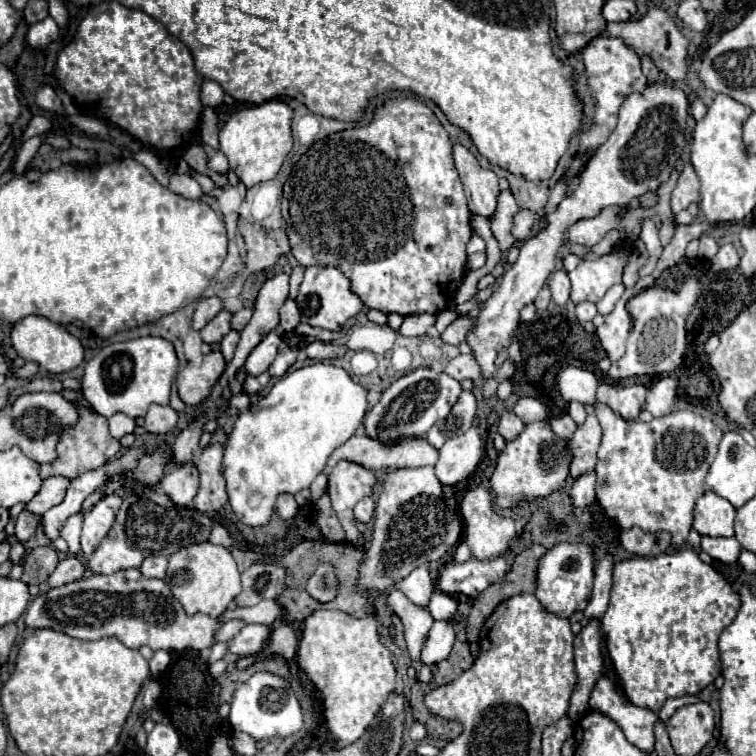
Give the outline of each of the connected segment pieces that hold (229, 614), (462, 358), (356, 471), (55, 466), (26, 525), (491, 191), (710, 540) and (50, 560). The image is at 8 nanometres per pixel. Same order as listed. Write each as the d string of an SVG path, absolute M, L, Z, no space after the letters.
M260 601L258 605L254 607L246 607L246 609L234 609L234 611L226 611L222 615L222 621L228 621L228 619L244 619L244 621L250 621L250 623L264 623L264 625L272 625L278 617L282 615L282 607L278 601Z
M466 351L466 353L460 353L458 357L454 357L454 359L448 363L446 373L448 373L450 377L454 377L456 381L478 379L478 377L482 375L480 365L478 365L476 357L472 355L472 351Z
M338 461L328 473L328 495L338 519L342 521L345 540L358 547L364 545L364 540L355 526L352 509L362 497L374 493L376 481L378 479L372 469L366 469L352 461Z
M76 405L76 409L78 409L80 419L74 427L68 425L60 433L60 441L56 445L56 459L52 463L42 465L42 477L44 479L52 477L52 475L64 475L68 479L74 479L86 471L102 467L106 461L110 461L120 451L118 439L114 439L108 433L108 419L104 415L96 413L90 407L82 407L82 405Z
M22 511L18 515L18 521L16 521L16 539L26 541L30 535L36 533L38 525L40 525L40 517L28 515L28 511Z
M452 141L452 143L454 143L456 169L462 179L464 193L468 197L470 213L492 219L496 213L496 201L500 193L496 173L492 173L490 169L482 169L476 157L458 141Z
M702 537L702 551L722 563L736 563L742 551L734 537Z
M52 545L46 547L36 547L28 553L26 561L24 561L24 575L22 581L28 585L40 585L44 581L48 581L48 577L52 575L52 571L58 565L58 551Z

